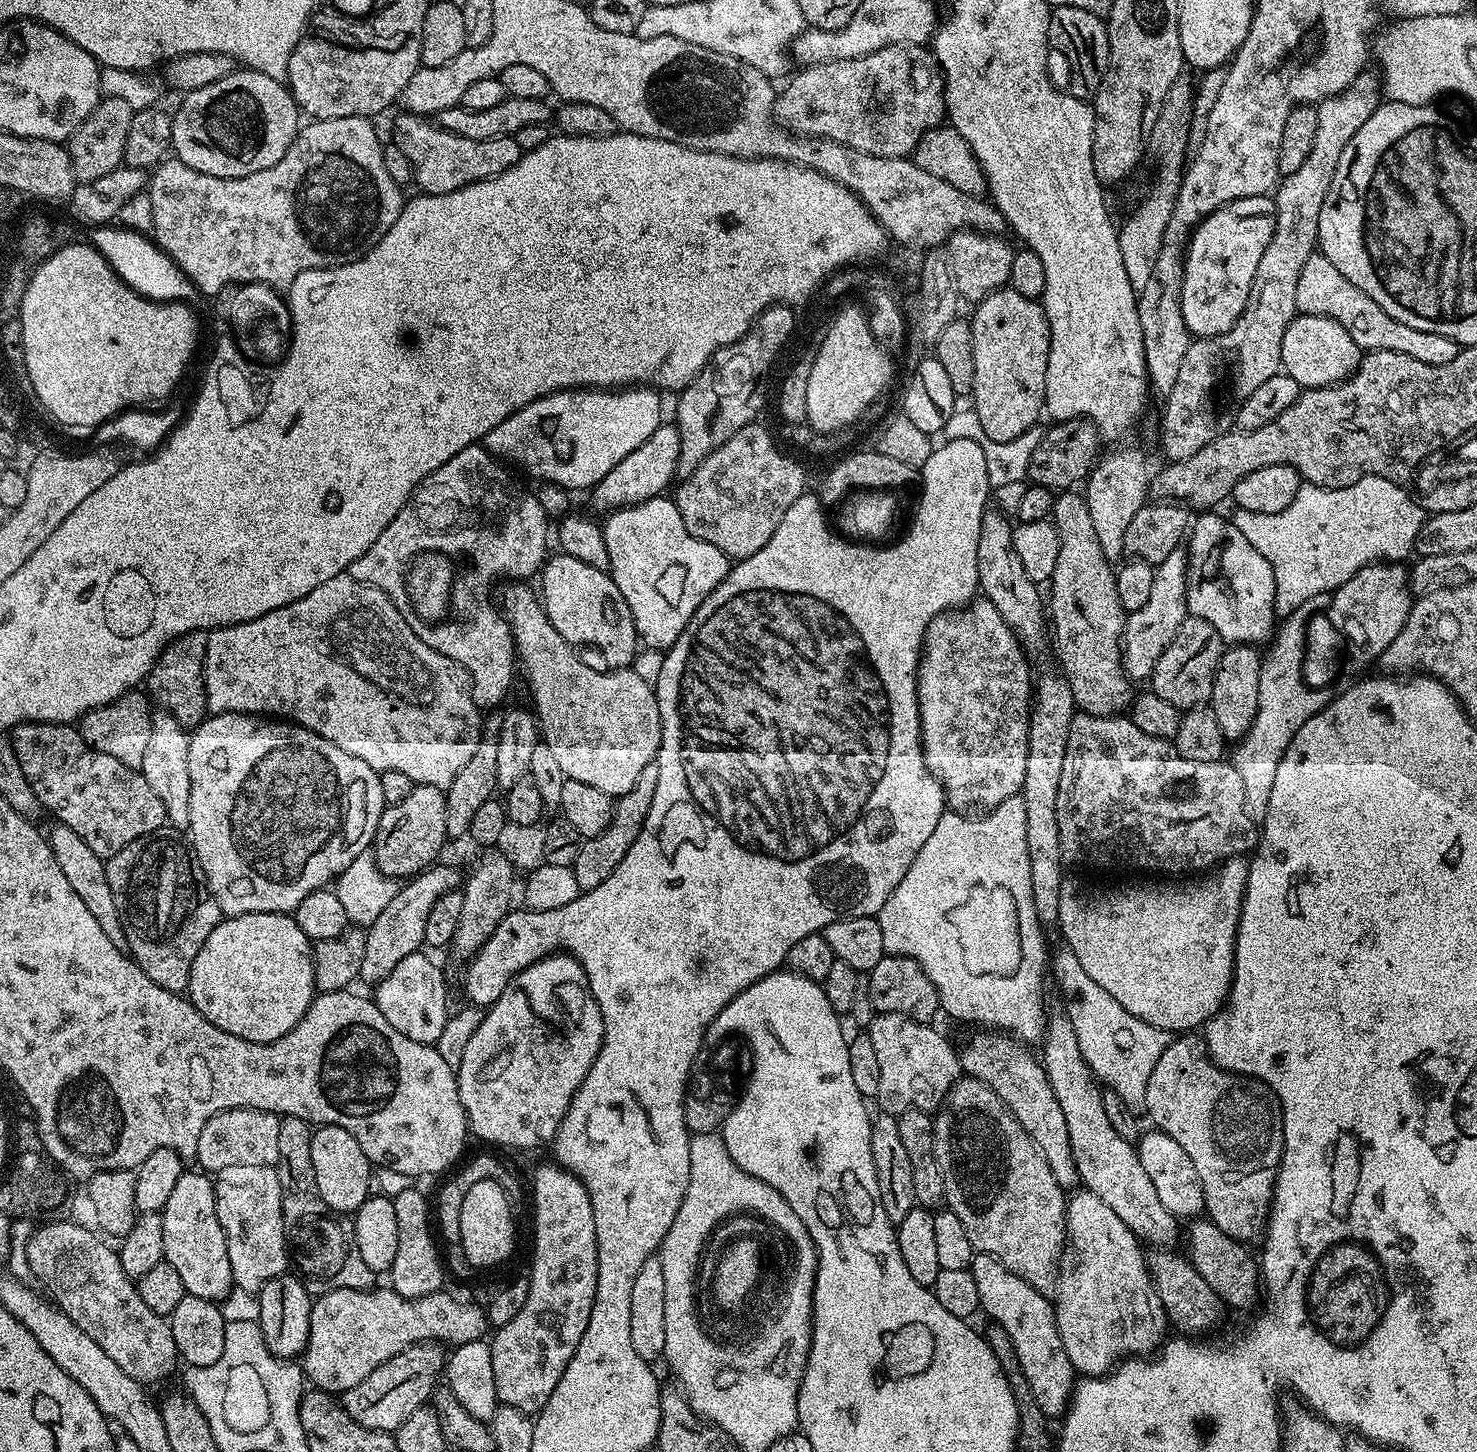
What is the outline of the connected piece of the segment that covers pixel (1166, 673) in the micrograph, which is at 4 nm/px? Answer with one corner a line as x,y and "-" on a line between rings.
1189,616
1182,622
1170,646
1166,646
1162,658
1158,658
1158,666
1154,666
1150,677
1151,691
1156,692
1158,698
1166,698
1170,706
1181,710
1207,705
1212,698
1214,678
1225,647
1224,639
1214,626
1210,626
1210,622

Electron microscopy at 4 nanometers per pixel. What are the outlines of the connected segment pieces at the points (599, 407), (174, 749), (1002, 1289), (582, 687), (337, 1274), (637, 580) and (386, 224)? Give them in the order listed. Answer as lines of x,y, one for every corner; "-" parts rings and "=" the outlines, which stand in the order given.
625,386
619,390
570,388
551,392
510,414
506,422
498,422
484,436
482,444
501,461
517,464
522,471
537,476
537,481
569,490
588,490
606,478
630,450
638,450
654,434
662,422
660,396
651,386
=
156,710
152,713
150,742
146,746
146,755
142,758
142,766
138,771
146,778
146,782
150,782
162,806
166,806
167,823
176,830
187,829
190,822
190,732
166,711
=
985,1252
973,1255
970,1271
974,1283
978,1285
983,1315
988,1315
989,1321
1002,1326
1006,1334
1010,1334
1010,1342
1014,1342
1022,1374
1026,1374
1026,1382
1030,1382
1030,1390
1034,1390
1034,1402
1038,1402
1044,1416
1063,1417
1071,1401
1078,1373
1070,1358
1066,1358
1066,1346
1062,1346
1062,1338
1058,1334
1053,1301
1045,1293
1030,1286
1030,1282
1018,1278
1018,1274
1006,1270
998,1258
=
508,582
503,585
505,588
502,615
508,621
512,631
512,641
516,644
516,655
519,667
522,669
522,676
524,672
525,678
528,679
528,688
532,691
533,705
531,704
531,707
534,709
534,715
539,723
543,743
550,746
550,750
556,755
556,759
562,766
567,779
574,782
586,782
586,786
594,786
596,789
602,790
602,794
619,798
630,790
630,786
634,786
634,782
638,782
638,774
642,774
642,770
646,770
646,766
655,761
656,751
660,748
660,715
658,714
658,702
653,685
647,684
642,678
638,678
638,674
631,667
599,672
598,669
591,668
586,661
580,660
579,654
576,653
579,651
573,645
568,644
562,638
562,634
558,634
558,630
554,630
550,618
544,612
544,606
539,595
533,589
531,592
526,585
527,583
524,582
=
297,1116
283,1117
278,1130
282,1218
291,1263
305,1281
317,1280
324,1284
320,1286
328,1290
371,1289
377,1283
378,1276
370,1270
370,1266
366,1266
366,1262
362,1262
353,1221
347,1215
330,1210
330,1206
322,1202
322,1194
318,1194
314,1162
310,1159
310,1138
313,1131
313,1125
=
664,494
607,513
602,527
610,554
607,571
630,606
639,643
645,649
671,648
698,606
728,577
730,558
718,546
694,538
678,514
675,499
=
351,116
350,118
330,118
329,120
312,120
305,123
296,134
296,140
266,170
248,172
242,178
214,178
210,174
202,174
190,166
186,166
175,158
165,158
151,169
146,185
146,191
150,194
150,202
154,205
154,226
151,235
154,243
192,280
197,293
207,295
212,298
216,292
220,291
227,284
265,284
275,290
287,290
291,288
294,278
303,272
318,272
321,268
335,270
338,266
354,262
362,258
365,252
377,244
378,241
394,226
398,214
405,206
405,198
401,192
401,185
390,178
386,170
384,161
384,144
376,137
376,128
371,119
367,116

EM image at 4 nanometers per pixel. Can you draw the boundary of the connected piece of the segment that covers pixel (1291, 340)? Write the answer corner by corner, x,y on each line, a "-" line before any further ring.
1297,315
1286,326
1286,334
1282,334
1282,362
1280,367
1283,375
1294,378
1294,382
1300,384
1301,389
1329,388
1331,384
1340,384
1356,373
1360,365
1362,350
1334,322
1334,318
1322,318
1321,316

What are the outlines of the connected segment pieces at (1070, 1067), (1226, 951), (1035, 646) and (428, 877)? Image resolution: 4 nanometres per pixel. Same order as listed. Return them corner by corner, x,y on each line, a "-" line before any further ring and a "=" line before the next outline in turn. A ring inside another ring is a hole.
1063,1011
1056,1012
1053,1016
1051,1013
1047,1017
1042,1037
1043,1044
1044,1073
1050,1082
1050,1090
1054,1090
1054,1098
1058,1098
1058,1106
1062,1106
1062,1114
1066,1117
1066,1130
1070,1133
1070,1148
1074,1154
1074,1162
1078,1166
1080,1184
1087,1191
1098,1194
1098,1198
1102,1198
1102,1202
1106,1202
1106,1206
1110,1206
1110,1210
1114,1210
1114,1214
1118,1214
1118,1218
1126,1222
1126,1226
1135,1234
1137,1240
1146,1244
1148,1242
1147,1245
1152,1248
1175,1249
1176,1243
1179,1240
1181,1243
1182,1240
1181,1221
1174,1214
1170,1214
1166,1206
1162,1206
1158,1193
1154,1190
1154,1182
1150,1182
1150,1177
1147,1176
1142,1166
1137,1145
1126,1142
1126,1138
1122,1138
1122,1134
1114,1130
1110,1118
1106,1118
1106,1110
1102,1110
1104,1092
1096,1077
1093,1076
1092,1068
1082,1058
1082,1050
1079,1049
1074,1026
1071,1025
1070,1018
=
1232,856
1225,860
1215,870
1209,871
1197,884
1176,884
1180,882
1168,882
1172,884
1124,884
1121,888
1108,888
1105,892
1080,892
1078,885
1072,878
1065,879
1060,888
1060,901
1058,902
1058,918
1055,923
1060,927
1060,932
1064,935
1067,951
1078,958
1082,970
1094,978
1103,990
1118,1002
1134,1018
1146,1022
1155,1028
1161,1028
1169,1034
1188,1034
1193,1030
1199,1029
1208,1023
1221,1008
1224,1007
1228,991
1232,988
1232,971
1236,961
1236,931
1240,925
1240,911
1244,905
1244,891
1248,885
1248,865
1249,861
1244,856
=
995,510
984,513
982,530
978,534
979,591
983,599
989,600
998,614
1002,614
1002,618
1012,628
1012,633
1022,642
1025,653
1033,654
1044,648
1046,604
1041,589
1028,577
1026,569
1022,567
1022,558
1018,558
1018,552
1012,548
1014,524
1009,520
=
445,862
425,869
419,876
411,877
394,894
394,899
386,905
386,910
374,918
374,922
367,925
364,937
366,938
366,951
362,957
362,970
360,980
375,986
380,983
402,958
421,951
425,947
424,935
426,934
426,918
430,918
430,910
434,908
434,902
442,898
442,894
459,889
462,884
462,872
451,868

